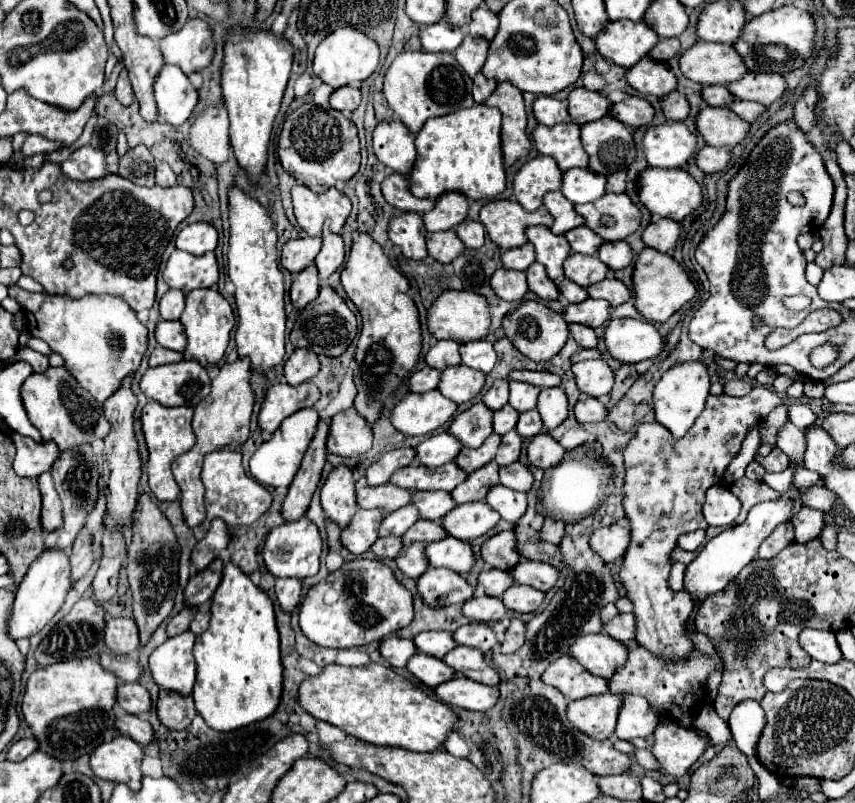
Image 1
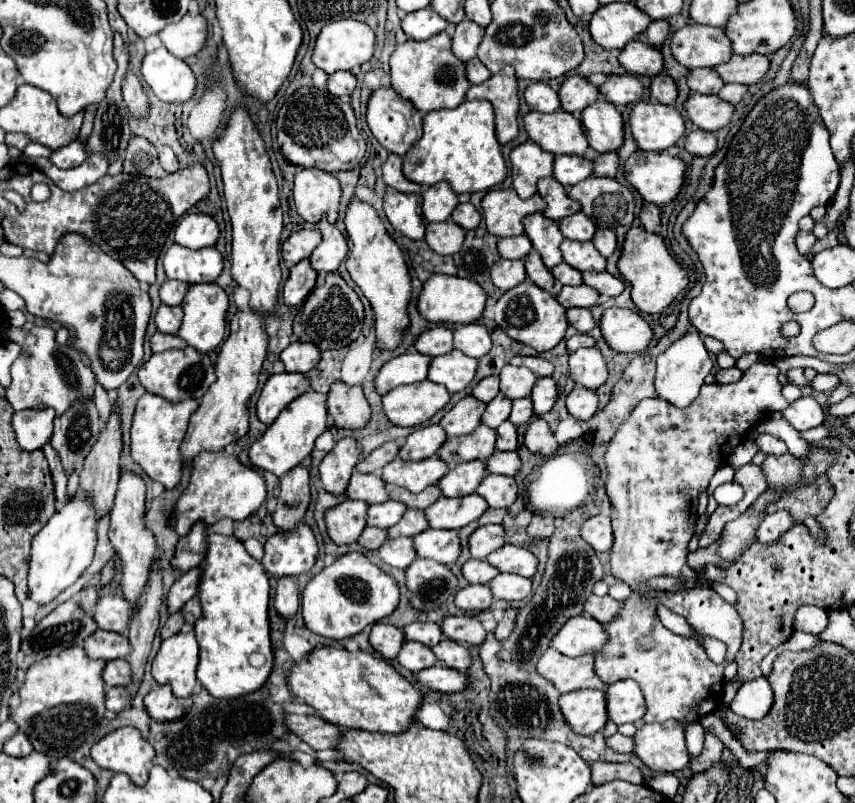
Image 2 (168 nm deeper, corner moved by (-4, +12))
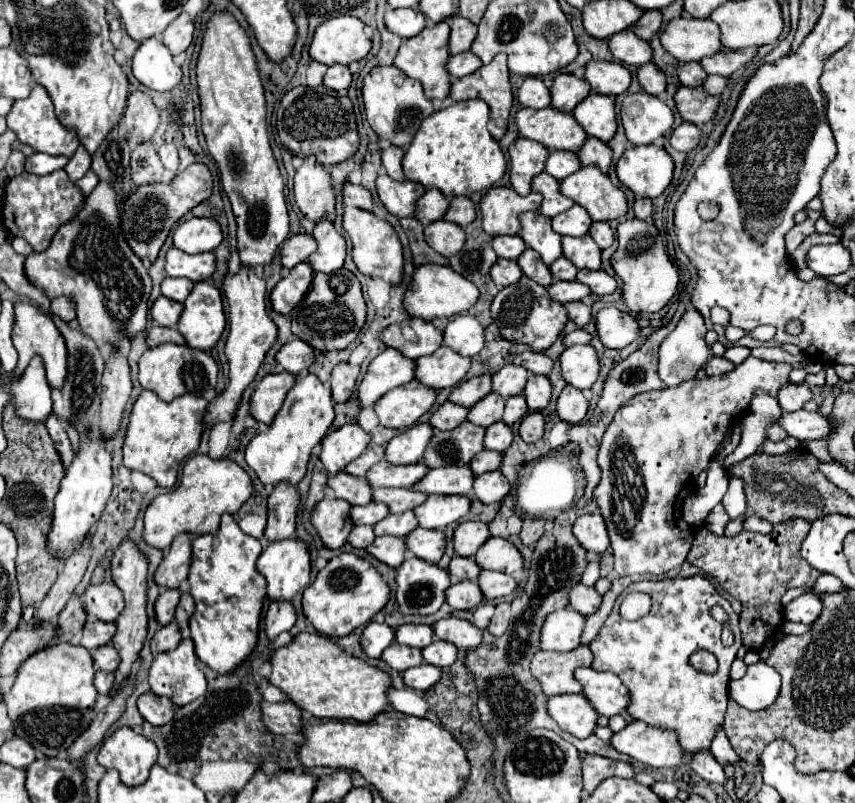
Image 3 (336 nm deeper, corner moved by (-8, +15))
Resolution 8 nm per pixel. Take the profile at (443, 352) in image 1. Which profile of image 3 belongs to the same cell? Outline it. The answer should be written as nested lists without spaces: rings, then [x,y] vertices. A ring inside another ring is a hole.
[[[408,319],[388,325],[378,333],[378,339],[408,359],[430,355],[442,345],[442,333],[424,319]]]

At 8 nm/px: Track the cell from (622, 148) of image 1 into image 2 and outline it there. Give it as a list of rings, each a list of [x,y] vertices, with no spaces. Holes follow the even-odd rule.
[[[600,98],[580,114],[580,120],[592,150],[616,152],[624,144],[624,120],[614,104]]]

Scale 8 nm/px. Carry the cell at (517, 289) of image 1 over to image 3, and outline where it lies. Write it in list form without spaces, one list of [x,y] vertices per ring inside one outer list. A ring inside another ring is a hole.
[[[498,259],[492,265],[490,275],[492,275],[492,279],[494,279],[494,283],[498,287],[506,287],[506,285],[512,285],[512,283],[520,281],[522,271],[520,271],[520,267],[518,267],[516,261],[512,261],[512,259]]]

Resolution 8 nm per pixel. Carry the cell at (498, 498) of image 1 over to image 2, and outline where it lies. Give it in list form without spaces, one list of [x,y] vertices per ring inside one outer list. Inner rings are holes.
[[[488,474],[476,490],[490,508],[510,508],[518,498],[518,484],[512,476]]]

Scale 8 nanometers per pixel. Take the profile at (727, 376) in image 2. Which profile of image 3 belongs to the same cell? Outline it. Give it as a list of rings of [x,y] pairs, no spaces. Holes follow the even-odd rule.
[[[712,357],[706,365],[704,365],[704,371],[708,373],[708,375],[720,375],[720,373],[728,373],[728,371],[732,371],[734,369],[734,365],[730,363],[730,361],[726,361],[724,357]]]

